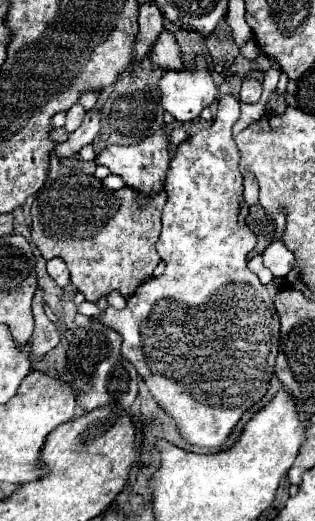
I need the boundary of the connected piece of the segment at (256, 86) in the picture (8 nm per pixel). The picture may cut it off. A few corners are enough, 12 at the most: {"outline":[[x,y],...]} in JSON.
{"outline":[[244,78],[240,100],[256,104],[262,96],[262,82]]}

